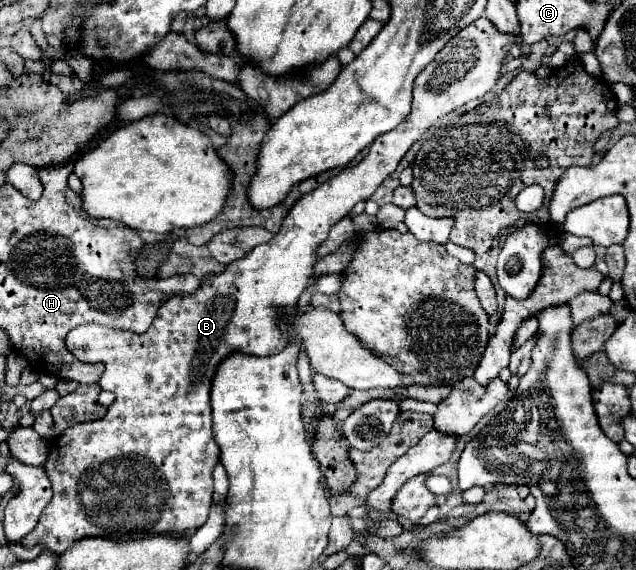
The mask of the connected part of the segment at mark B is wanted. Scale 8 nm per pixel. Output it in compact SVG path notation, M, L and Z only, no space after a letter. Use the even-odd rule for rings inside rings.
M485 17L473 21L471 25L467 25L465 29L461 29L437 55L435 59L415 77L415 85L413 85L413 109L409 113L409 117L405 121L401 121L399 127L395 127L393 131L377 137L377 141L373 141L369 153L355 165L355 167L345 167L339 175L331 177L329 181L325 181L323 185L315 187L311 193L307 193L307 197L301 197L293 209L287 213L279 233L269 241L269 243L263 243L263 245L257 245L255 251L251 251L247 257L239 259L239 261L233 261L221 275L217 275L213 281L201 285L195 293L187 293L187 295L173 295L169 297L161 307L159 307L159 313L151 325L151 329L147 329L147 333L131 333L131 331L121 331L121 329L109 329L109 327L101 327L101 325L95 325L95 323L89 323L89 325L81 325L77 329L73 329L69 335L67 335L67 349L71 353L75 353L75 357L79 357L81 361L101 361L105 363L105 373L99 381L101 389L105 391L113 391L115 393L115 401L107 407L107 413L105 417L101 417L99 421L93 421L93 423L87 423L87 425L73 425L69 429L63 431L63 435L49 445L49 457L47 457L47 463L45 463L45 469L47 469L47 475L49 480L53 483L53 499L49 501L49 505L43 509L39 521L37 521L37 527L27 535L23 537L23 545L25 547L35 547L35 545L43 545L47 549L53 549L55 553L63 553L67 547L71 547L73 541L81 539L81 537L95 537L95 535L101 535L101 537L123 537L127 539L129 535L141 535L141 533L177 533L177 535L193 535L197 527L201 527L207 519L207 513L209 513L209 505L211 505L211 497L213 497L213 479L211 479L211 473L213 473L213 467L215 463L219 461L219 447L217 443L213 441L213 435L211 435L211 405L209 405L209 387L211 387L211 377L215 373L215 367L219 365L219 361L227 355L227 353L233 353L233 351L245 351L249 355L259 355L259 357L265 357L265 355L275 355L279 351L285 349L287 341L285 337L281 335L279 327L277 327L277 309L287 309L291 311L297 301L299 301L299 295L307 289L307 285L311 283L311 271L313 271L313 263L319 259L317 257L317 247L325 241L327 233L329 233L329 227L335 225L341 217L345 217L353 205L361 199L369 199L371 193L397 169L399 161L403 159L403 155L411 149L411 145L433 125L437 123L439 119L443 119L445 115L453 113L457 107L465 105L467 101L473 101L473 99L481 99L485 93L489 93L495 83L499 81L501 77L501 67L503 67L503 61L505 61L505 55L509 53L511 45L521 45L521 37L519 35L505 35L505 33L499 33L495 29L495 25L491 25L491 21L487 21Z

